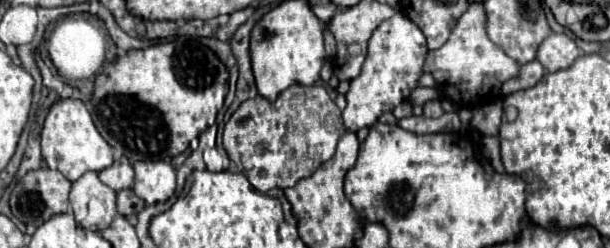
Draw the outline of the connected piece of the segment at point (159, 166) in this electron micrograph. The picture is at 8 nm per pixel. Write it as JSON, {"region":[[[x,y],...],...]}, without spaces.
{"region":[[[137,161],[133,191],[147,203],[163,203],[175,193],[175,169],[167,161]]]}

